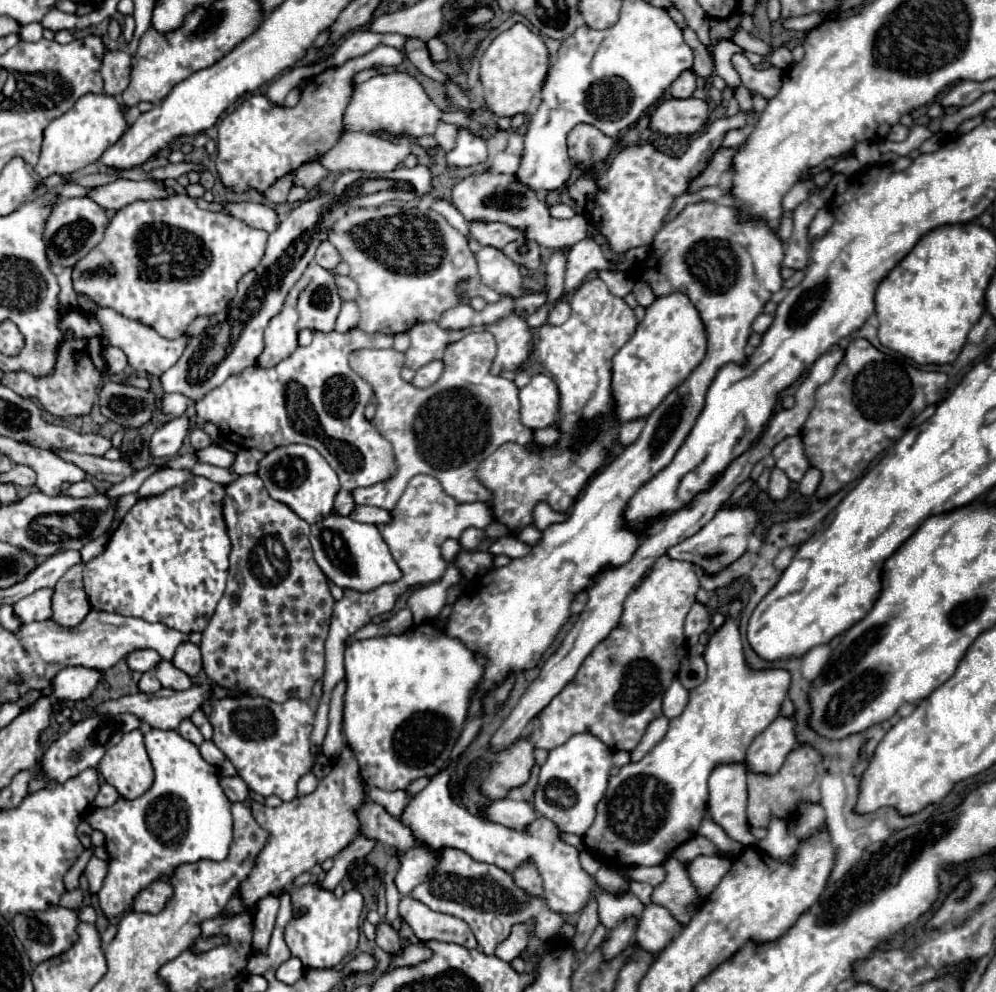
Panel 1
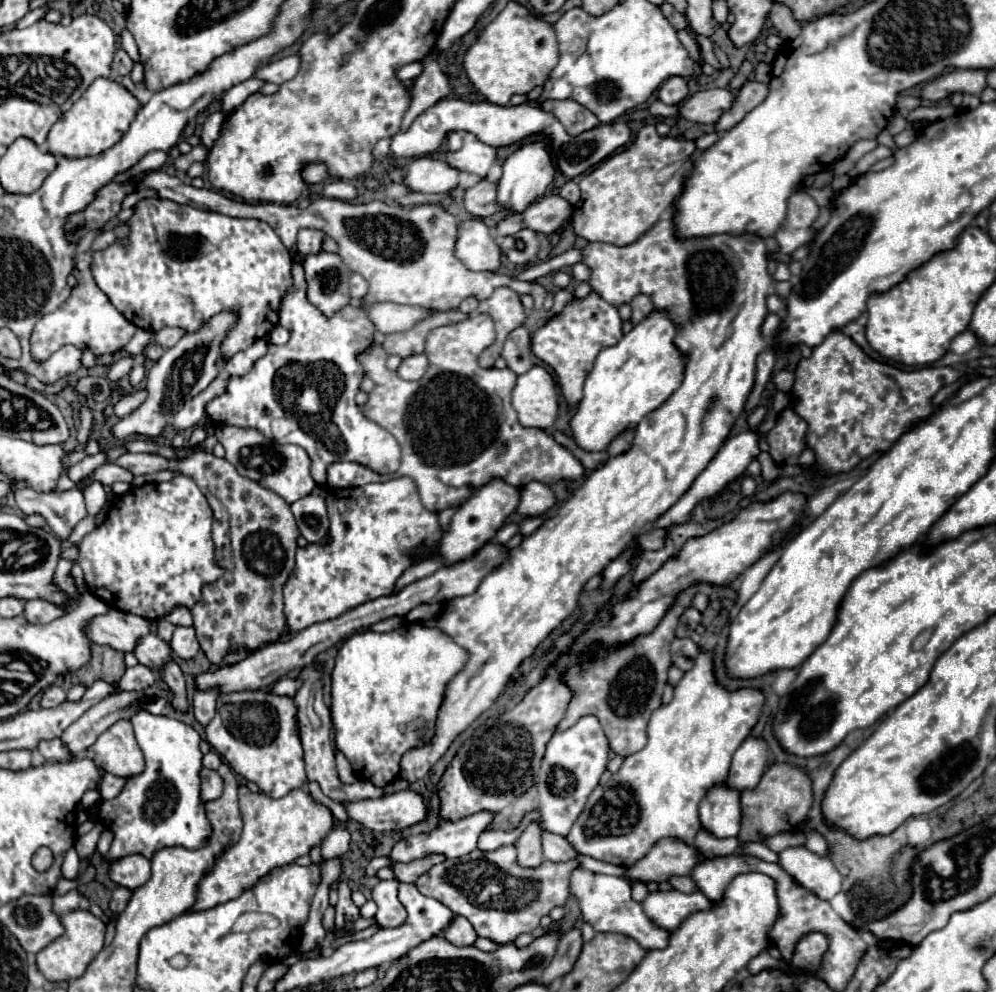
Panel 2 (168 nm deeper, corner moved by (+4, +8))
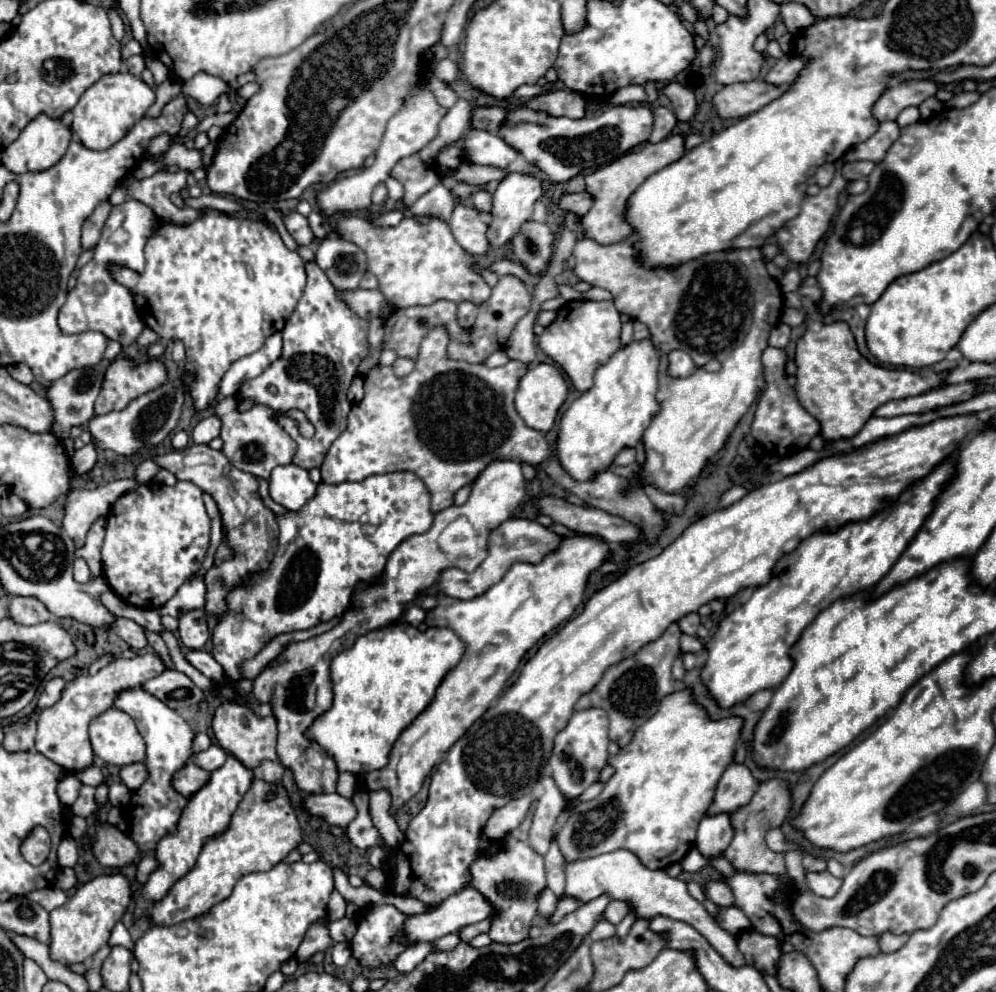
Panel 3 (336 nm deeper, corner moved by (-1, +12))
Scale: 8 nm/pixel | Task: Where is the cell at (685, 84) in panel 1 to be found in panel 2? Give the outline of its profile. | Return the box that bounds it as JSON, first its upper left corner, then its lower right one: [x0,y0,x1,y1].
[658,77,688,105]

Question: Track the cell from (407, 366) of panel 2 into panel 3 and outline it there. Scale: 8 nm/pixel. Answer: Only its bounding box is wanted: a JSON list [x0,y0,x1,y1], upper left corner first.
[393,359,415,377]

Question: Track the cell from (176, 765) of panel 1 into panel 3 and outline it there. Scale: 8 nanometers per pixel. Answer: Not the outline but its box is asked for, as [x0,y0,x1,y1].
[113,687,195,849]

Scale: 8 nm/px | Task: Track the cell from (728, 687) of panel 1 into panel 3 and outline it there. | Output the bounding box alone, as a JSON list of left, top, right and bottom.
[557,691,743,869]

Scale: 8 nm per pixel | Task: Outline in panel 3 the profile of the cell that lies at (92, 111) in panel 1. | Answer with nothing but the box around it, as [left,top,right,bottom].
[71,73,155,149]

